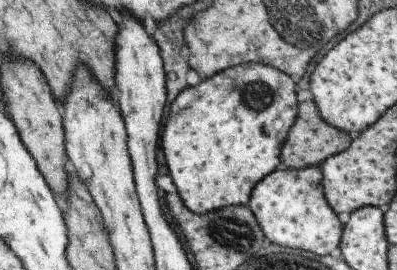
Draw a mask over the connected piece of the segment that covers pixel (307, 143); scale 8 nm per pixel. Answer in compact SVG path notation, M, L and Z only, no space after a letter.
M313 99L305 101L298 107L295 125L289 131L289 137L283 143L281 150L281 166L287 169L305 169L320 166L332 155L345 151L351 145L352 137L345 131L336 129L319 115L317 105Z

